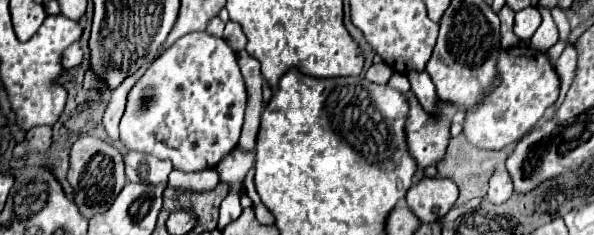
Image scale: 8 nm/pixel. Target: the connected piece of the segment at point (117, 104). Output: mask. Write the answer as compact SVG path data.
M148 63L142 65L134 75L126 77L126 79L122 81L122 85L120 85L120 87L114 91L114 95L112 95L112 101L110 101L110 105L108 105L106 113L104 113L104 119L102 119L102 125L106 127L106 131L108 131L108 135L110 135L112 141L118 141L118 123L120 123L120 117L122 117L122 113L124 113L124 109L126 109L128 93L130 93L130 89L136 85L136 81L142 77L142 73L144 73L146 69L148 69Z

